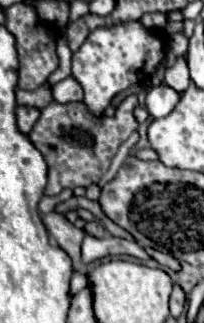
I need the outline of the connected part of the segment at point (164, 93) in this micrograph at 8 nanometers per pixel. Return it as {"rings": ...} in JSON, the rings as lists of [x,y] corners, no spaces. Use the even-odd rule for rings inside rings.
{"rings":[[[159,84],[149,90],[145,106],[153,118],[163,118],[169,112],[173,112],[177,100],[179,100],[179,92],[175,92],[167,84]]]}

